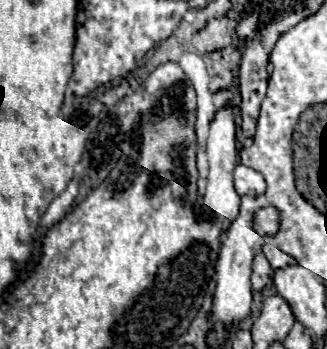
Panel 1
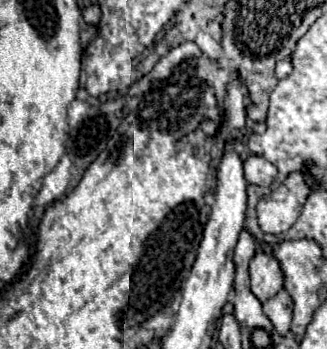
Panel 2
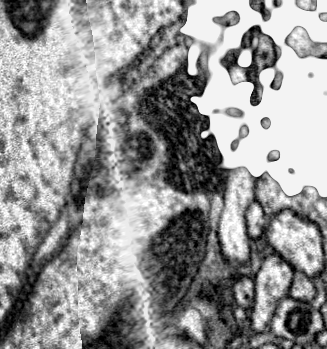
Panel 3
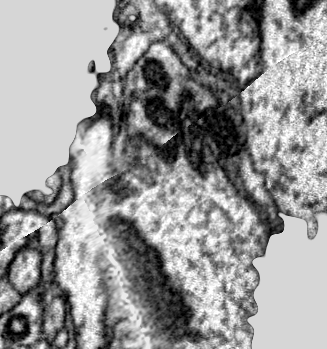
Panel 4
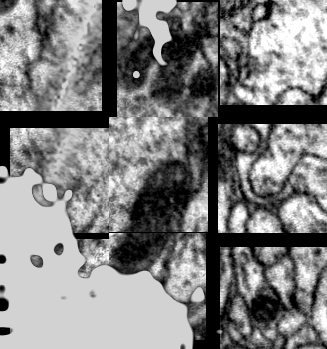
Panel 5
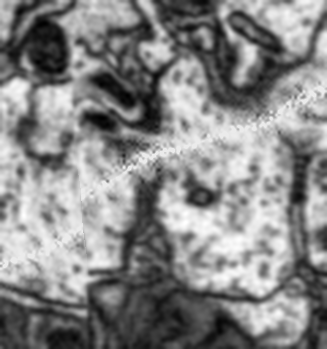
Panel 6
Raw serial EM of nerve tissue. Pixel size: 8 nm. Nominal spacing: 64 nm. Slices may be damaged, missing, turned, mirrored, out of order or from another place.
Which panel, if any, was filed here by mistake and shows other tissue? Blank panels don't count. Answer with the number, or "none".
6

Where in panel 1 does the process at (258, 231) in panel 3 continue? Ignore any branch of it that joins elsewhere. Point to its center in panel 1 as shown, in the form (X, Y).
(262, 272)

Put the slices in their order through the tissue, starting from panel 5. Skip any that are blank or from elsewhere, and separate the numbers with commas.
5, 2, 4, 1, 3

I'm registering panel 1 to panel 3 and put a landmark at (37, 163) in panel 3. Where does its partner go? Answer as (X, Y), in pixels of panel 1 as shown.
(48, 132)

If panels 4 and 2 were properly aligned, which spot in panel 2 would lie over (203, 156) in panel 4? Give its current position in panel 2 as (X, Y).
(104, 163)

